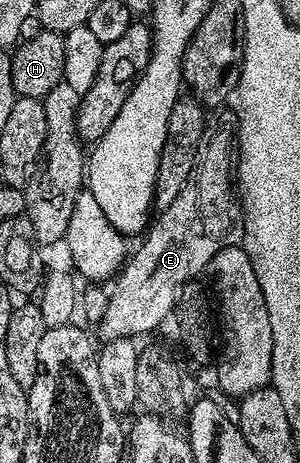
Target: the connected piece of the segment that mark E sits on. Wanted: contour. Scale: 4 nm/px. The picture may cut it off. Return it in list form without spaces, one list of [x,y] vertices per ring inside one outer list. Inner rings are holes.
[[[229,118],[222,119],[221,122],[217,123],[208,123],[204,130],[204,133],[201,134],[200,146],[197,148],[197,152],[199,153],[199,160],[194,159],[193,161],[193,168],[189,172],[189,176],[185,179],[185,184],[181,188],[181,194],[178,194],[177,198],[174,199],[173,203],[169,206],[168,209],[160,211],[158,215],[154,217],[150,221],[149,227],[146,229],[145,235],[142,237],[143,245],[140,246],[139,249],[132,251],[130,255],[128,255],[124,265],[122,268],[119,269],[117,275],[114,277],[113,283],[110,285],[112,288],[109,288],[109,295],[108,295],[108,310],[107,313],[103,318],[101,318],[99,324],[97,325],[97,331],[99,331],[100,341],[106,342],[113,339],[123,339],[125,337],[130,338],[139,338],[139,335],[142,332],[151,332],[154,330],[155,327],[158,326],[159,323],[162,322],[163,319],[170,317],[172,313],[175,311],[175,303],[179,301],[179,292],[184,288],[185,285],[192,283],[196,279],[195,276],[200,272],[200,274],[206,273],[207,267],[209,266],[209,262],[213,258],[213,254],[217,254],[223,248],[230,248],[232,246],[238,245],[240,241],[243,239],[243,232],[240,228],[237,228],[239,224],[237,224],[237,220],[235,220],[235,210],[231,212],[231,210],[227,210],[227,192],[225,192],[225,182],[223,182],[223,176],[225,176],[225,170],[227,170],[227,160],[228,155],[230,155],[230,133],[231,133],[231,126],[232,123],[230,122]],[[199,190],[203,190],[203,192],[209,192],[209,204],[221,204],[221,206],[217,206],[219,208],[219,212],[217,214],[209,214],[211,218],[217,218],[217,230],[213,232],[213,238],[209,240],[205,234],[203,234],[203,224],[201,224],[201,220],[199,220],[199,210],[197,210],[197,202],[201,200],[201,194],[199,194]]]

